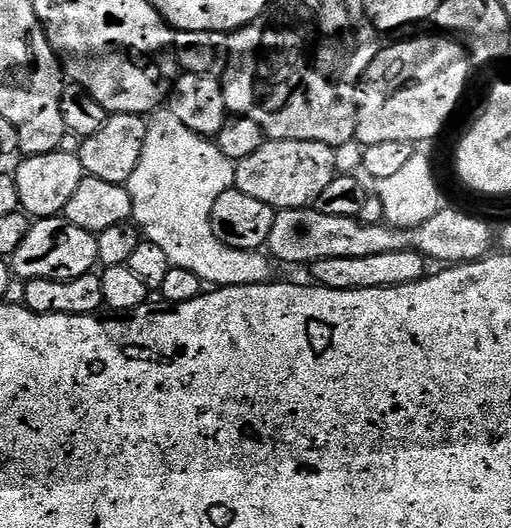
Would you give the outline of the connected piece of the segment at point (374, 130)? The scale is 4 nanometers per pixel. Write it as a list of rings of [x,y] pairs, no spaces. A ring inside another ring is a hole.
[[[441,34],[421,36],[418,40],[393,42],[390,48],[382,47],[355,93],[357,97],[357,135],[359,143],[411,142],[420,145],[420,140],[433,140],[445,128],[449,115],[457,108],[465,83],[469,80],[471,61],[464,48],[452,38]]]

